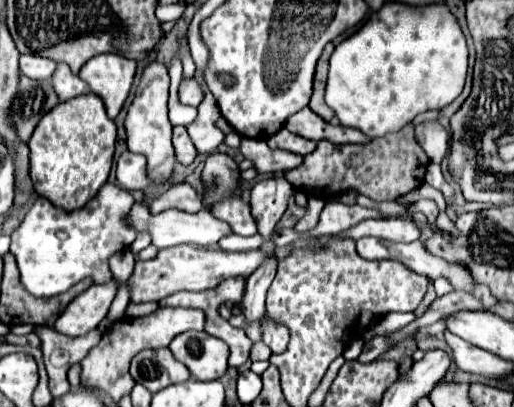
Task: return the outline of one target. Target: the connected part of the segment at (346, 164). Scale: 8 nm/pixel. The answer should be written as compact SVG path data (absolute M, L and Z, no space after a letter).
M413 125L397 133L383 135L365 145L335 145L319 141L317 149L305 157L305 163L285 173L285 179L299 191L317 197L335 197L345 189L357 189L373 201L389 201L417 189L423 183L429 157L413 137Z

